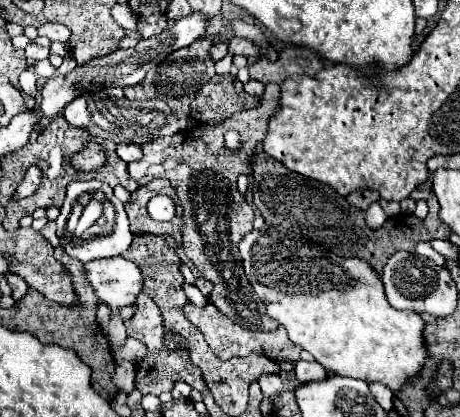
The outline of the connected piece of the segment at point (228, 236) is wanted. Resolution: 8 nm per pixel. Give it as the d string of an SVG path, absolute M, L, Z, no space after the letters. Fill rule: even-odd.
M265 85L261 107L251 111L235 113L227 123L219 127L195 127L191 131L167 137L167 143L145 143L143 159L131 163L127 169L139 185L147 185L151 179L167 179L177 191L183 209L183 247L195 269L213 283L213 293L209 301L229 319L247 327L251 331L273 331L277 321L265 311L265 303L253 293L251 283L243 273L243 263L239 259L239 241L253 229L253 209L237 191L237 177L251 175L251 159L259 143L267 135L269 119L279 111L279 85ZM227 129L237 129L241 133L243 147L239 153L231 153L223 145L223 133Z

